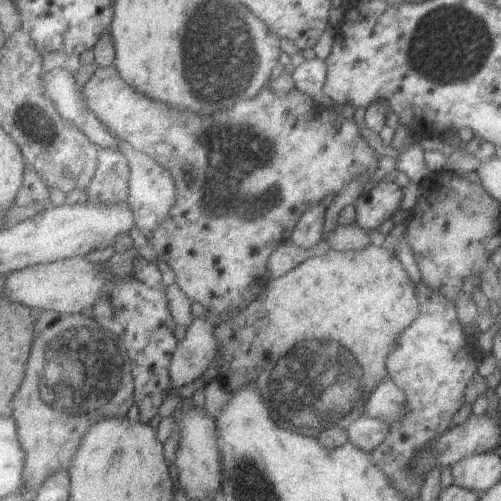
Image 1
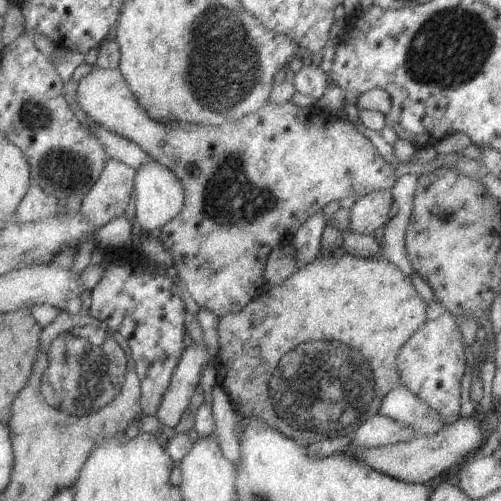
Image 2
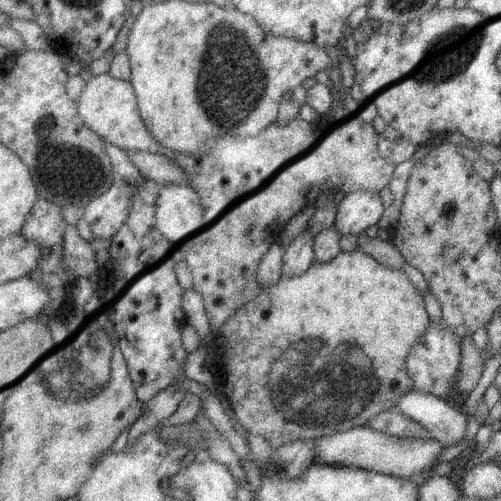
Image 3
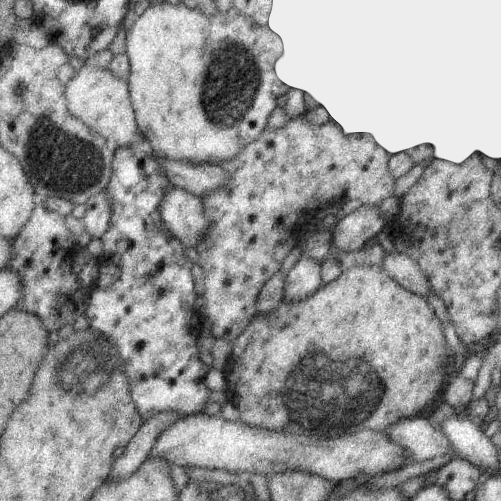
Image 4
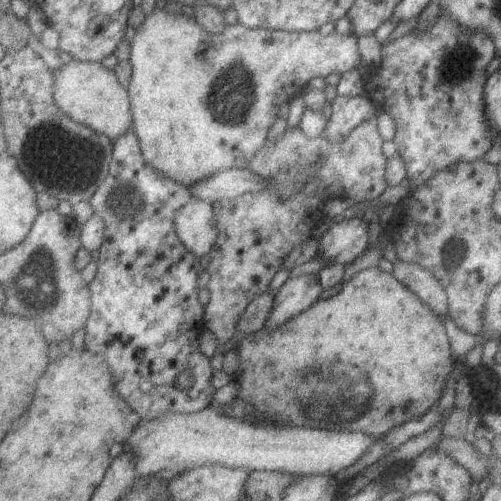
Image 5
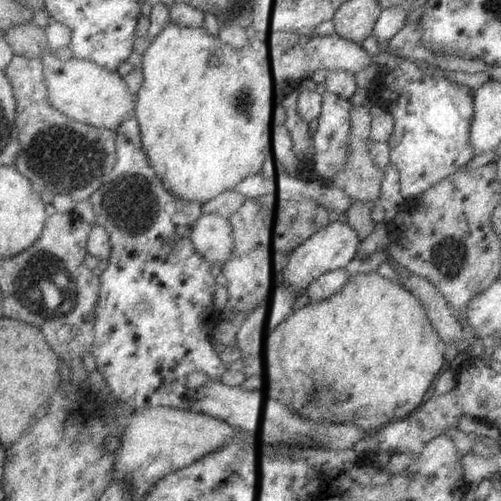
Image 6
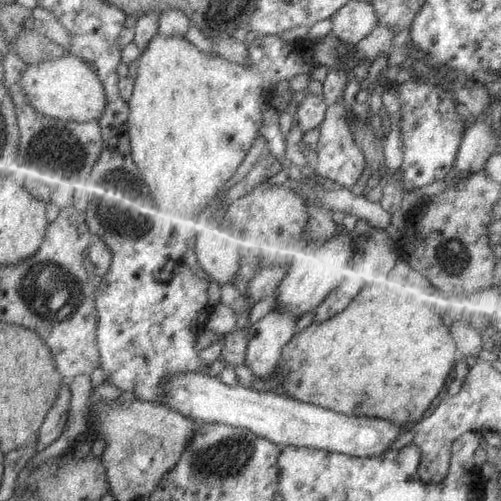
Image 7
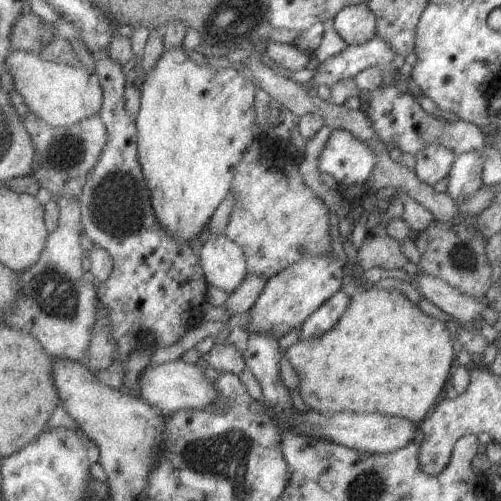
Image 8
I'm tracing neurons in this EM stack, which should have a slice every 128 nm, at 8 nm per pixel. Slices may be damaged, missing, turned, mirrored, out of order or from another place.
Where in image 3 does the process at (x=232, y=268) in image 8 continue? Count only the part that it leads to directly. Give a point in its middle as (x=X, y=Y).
(x=180, y=215)

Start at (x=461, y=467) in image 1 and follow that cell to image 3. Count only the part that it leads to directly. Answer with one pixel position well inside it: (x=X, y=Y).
(x=485, y=480)

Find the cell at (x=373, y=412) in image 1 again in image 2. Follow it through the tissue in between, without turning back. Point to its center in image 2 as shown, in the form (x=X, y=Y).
(x=401, y=405)

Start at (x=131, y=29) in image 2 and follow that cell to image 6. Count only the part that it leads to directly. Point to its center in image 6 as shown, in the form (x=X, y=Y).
(x=211, y=113)

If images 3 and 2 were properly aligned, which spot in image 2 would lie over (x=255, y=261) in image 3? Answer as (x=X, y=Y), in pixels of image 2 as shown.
(x=262, y=270)

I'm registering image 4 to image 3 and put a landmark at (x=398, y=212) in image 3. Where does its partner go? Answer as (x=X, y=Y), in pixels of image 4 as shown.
(x=404, y=220)

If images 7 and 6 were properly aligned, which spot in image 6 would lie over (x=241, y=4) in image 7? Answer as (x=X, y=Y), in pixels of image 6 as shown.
(x=257, y=6)

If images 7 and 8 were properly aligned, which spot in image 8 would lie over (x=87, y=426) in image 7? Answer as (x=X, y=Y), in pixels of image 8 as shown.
(x=83, y=425)

